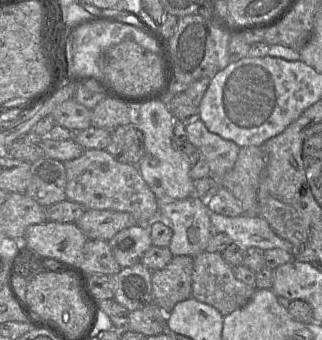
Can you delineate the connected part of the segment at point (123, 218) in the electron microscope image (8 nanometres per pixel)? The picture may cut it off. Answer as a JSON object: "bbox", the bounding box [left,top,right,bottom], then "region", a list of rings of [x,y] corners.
{"bbox":[76,209,136,241],"region":[[[86,209],[76,224],[87,239],[109,241],[118,232],[136,222],[134,217],[127,212]]]}

